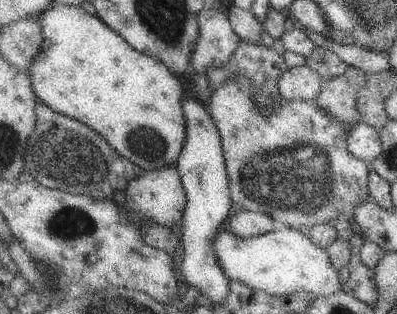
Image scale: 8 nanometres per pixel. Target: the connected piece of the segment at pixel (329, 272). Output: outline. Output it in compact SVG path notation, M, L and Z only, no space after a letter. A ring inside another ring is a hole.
M224 225L215 238L215 250L221 260L219 264L223 266L223 270L230 280L241 280L241 282L245 280L247 286L253 286L253 288L269 292L269 294L288 296L309 293L318 297L329 297L344 290L347 272L342 272L331 262L328 249L319 248L309 235L302 234L298 229L280 227L275 232L261 237L241 238L227 225Z

